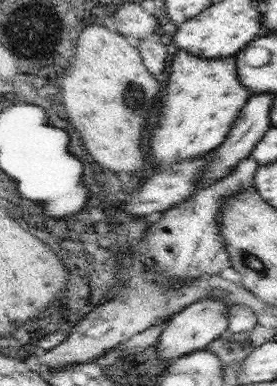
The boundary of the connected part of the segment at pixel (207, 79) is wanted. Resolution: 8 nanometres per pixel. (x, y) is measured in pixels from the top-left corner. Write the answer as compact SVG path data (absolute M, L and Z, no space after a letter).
M180 49L170 71L173 73L170 73L169 77L169 93L165 94L167 97L163 101L163 121L161 127L155 129L153 139L153 149L157 155L153 162L154 170L219 149L227 142L241 111L246 109L247 103L255 94L254 90L243 83L237 55L209 59Z

